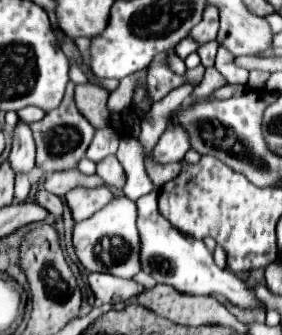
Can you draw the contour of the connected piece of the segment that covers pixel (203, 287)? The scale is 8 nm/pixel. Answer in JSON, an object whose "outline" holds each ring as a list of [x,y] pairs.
{"outline":[[[150,192],[136,202],[142,272],[148,272],[158,284],[168,284],[182,294],[194,294],[194,296],[198,296],[198,294],[206,294],[206,296],[222,294],[234,306],[238,306],[242,310],[264,308],[264,304],[254,294],[252,286],[248,286],[238,274],[228,272],[228,270],[220,270],[214,264],[214,258],[212,258],[212,254],[208,252],[208,248],[204,246],[202,240],[196,240],[192,236],[184,236],[158,212],[156,198],[158,198],[158,194]]]}

